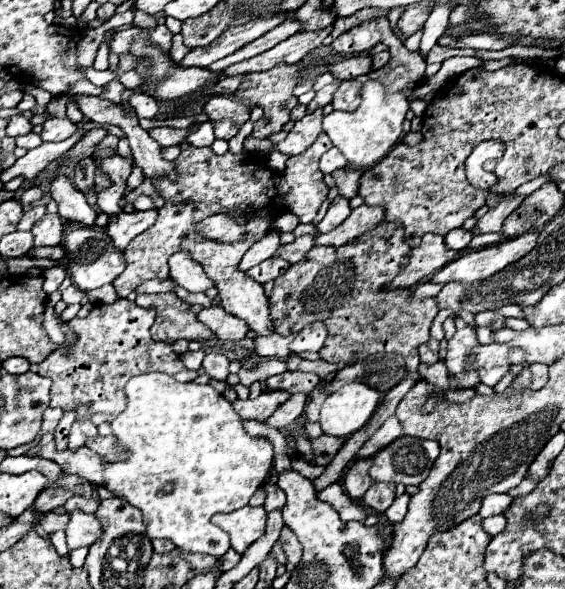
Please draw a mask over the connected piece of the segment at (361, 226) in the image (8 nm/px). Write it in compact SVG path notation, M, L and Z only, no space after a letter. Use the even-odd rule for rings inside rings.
M367 204L359 206L349 214L345 222L341 222L337 228L333 228L327 234L319 234L315 238L315 246L343 246L359 236L363 236L367 230L371 230L375 224L383 220L383 208L371 208Z

